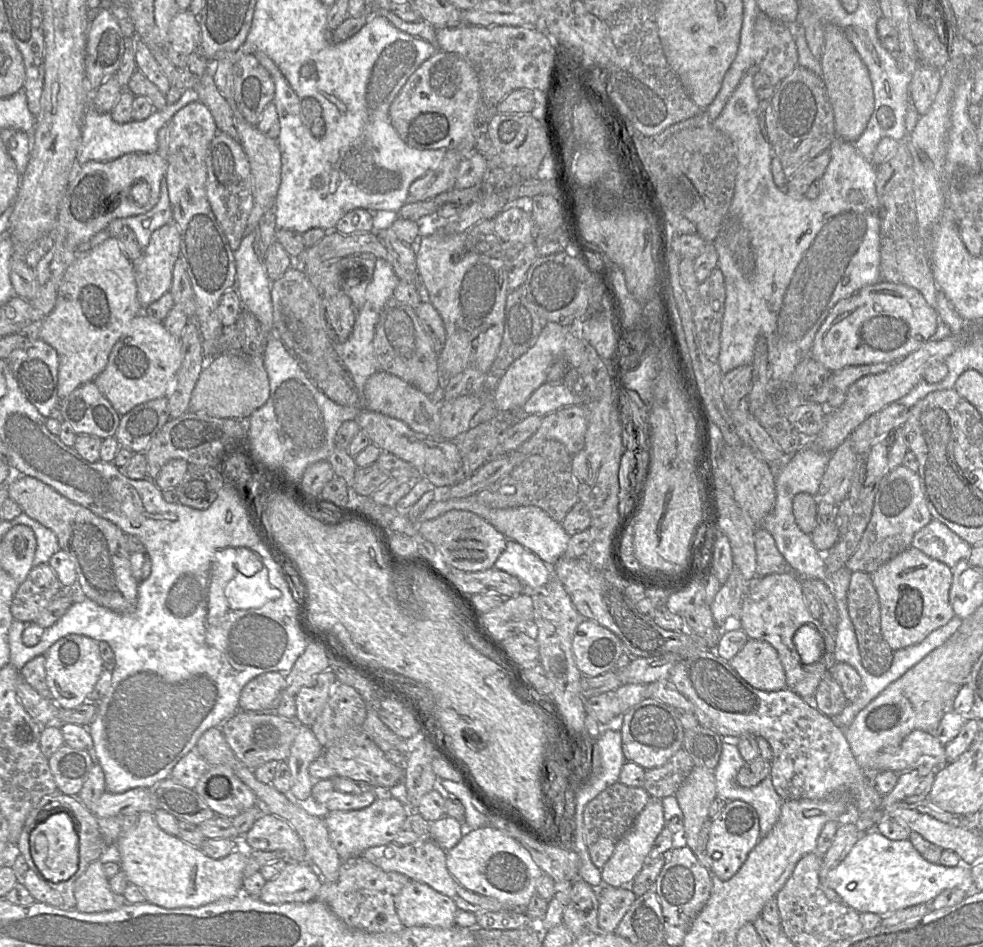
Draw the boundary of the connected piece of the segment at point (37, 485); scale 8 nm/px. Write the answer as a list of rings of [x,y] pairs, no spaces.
[[[20,475],[10,480],[5,486],[9,499],[16,502],[26,515],[50,529],[57,536],[60,550],[66,552],[75,564],[77,586],[86,598],[117,613],[129,613],[136,608],[139,583],[132,575],[131,553],[127,546],[126,534],[117,525],[70,501],[36,478]]]

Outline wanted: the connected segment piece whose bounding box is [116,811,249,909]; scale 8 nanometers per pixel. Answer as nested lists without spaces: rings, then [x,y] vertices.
[[[140,812],[138,824],[123,832],[116,845],[121,855],[121,870],[129,883],[143,890],[147,902],[151,904],[167,909],[198,908],[243,892],[243,870],[249,858],[247,851],[233,851],[224,858],[213,859],[200,848],[162,830],[154,813]]]

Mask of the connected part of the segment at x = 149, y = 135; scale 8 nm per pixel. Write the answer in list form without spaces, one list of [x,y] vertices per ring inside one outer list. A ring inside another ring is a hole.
[[[186,88],[181,98],[174,104],[166,104],[161,110],[154,109],[144,120],[131,120],[126,123],[115,122],[110,113],[99,113],[91,104],[91,96],[84,115],[84,126],[80,149],[76,161],[81,165],[91,161],[111,161],[128,153],[154,153],[158,150],[157,134],[172,116],[190,102],[198,101],[198,94],[192,88]]]

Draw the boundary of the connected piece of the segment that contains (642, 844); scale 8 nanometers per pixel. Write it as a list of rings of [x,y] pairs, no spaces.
[[[650,796],[644,809],[617,842],[611,857],[602,867],[602,883],[616,888],[627,887],[628,890],[632,891],[631,883],[644,866],[644,860],[649,854],[657,836],[665,827],[665,824],[662,800]]]

